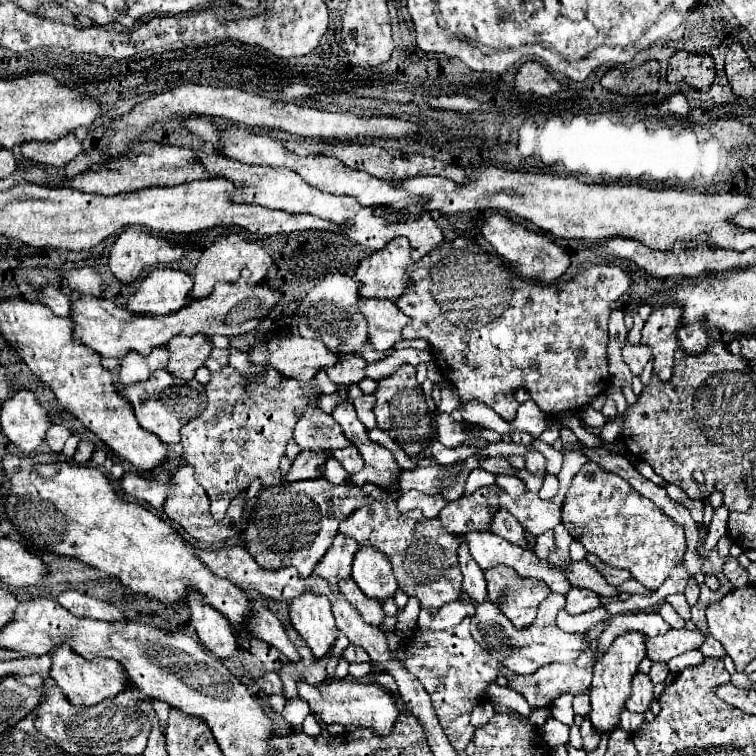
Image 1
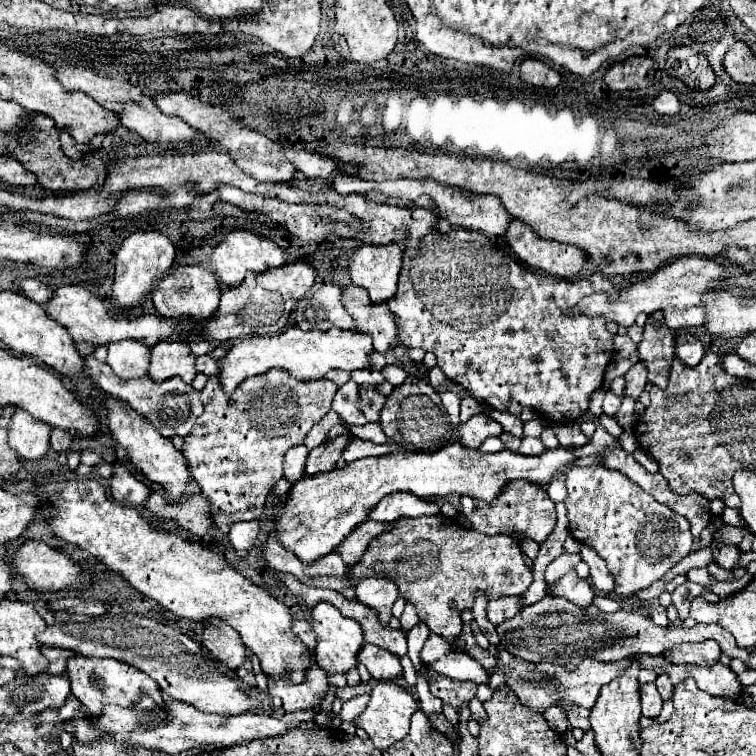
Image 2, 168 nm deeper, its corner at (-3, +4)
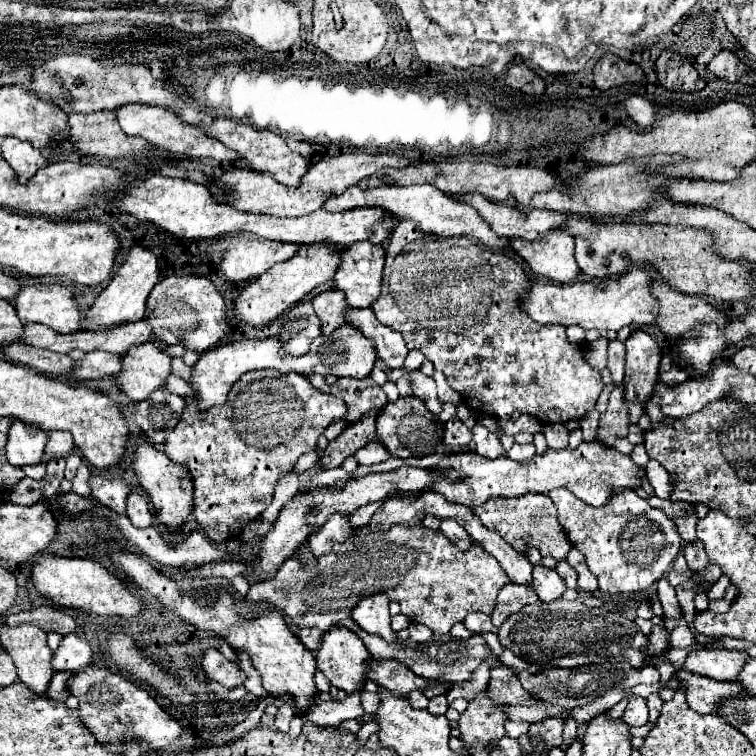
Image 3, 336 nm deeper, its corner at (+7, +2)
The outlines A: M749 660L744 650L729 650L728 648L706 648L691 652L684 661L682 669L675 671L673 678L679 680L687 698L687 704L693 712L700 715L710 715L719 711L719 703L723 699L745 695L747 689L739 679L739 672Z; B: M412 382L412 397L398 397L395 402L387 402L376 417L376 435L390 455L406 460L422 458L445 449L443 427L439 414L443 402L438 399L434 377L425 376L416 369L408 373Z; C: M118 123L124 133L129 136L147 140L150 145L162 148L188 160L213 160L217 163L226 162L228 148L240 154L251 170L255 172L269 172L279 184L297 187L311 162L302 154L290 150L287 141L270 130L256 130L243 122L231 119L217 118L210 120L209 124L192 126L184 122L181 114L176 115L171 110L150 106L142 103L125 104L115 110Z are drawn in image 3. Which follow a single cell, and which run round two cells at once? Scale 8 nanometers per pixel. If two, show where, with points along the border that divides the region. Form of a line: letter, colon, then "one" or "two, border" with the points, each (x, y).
A: two, border (682, 669), (687, 669), (693, 673), (713, 679), (737, 681)
B: two, border (413, 396), (415, 395), (420, 399), (438, 417)
C: two, border (201, 125), (209, 135), (219, 139), (228, 147)

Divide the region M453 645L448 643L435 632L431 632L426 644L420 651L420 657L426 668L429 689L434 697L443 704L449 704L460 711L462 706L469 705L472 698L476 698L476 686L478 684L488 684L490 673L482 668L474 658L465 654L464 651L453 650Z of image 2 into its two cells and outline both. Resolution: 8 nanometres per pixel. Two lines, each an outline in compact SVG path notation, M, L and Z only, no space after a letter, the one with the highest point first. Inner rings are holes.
M431 632L426 644L420 651L423 665L445 674L459 681L471 681L478 684L488 684L490 673L482 668L474 658L464 651L453 650L453 645L448 643L435 632Z
M430 665L424 667L426 668L426 676L428 676L430 692L443 704L449 704L460 711L462 706L469 705L472 698L476 698L477 684L475 682L450 678L445 674L440 674Z

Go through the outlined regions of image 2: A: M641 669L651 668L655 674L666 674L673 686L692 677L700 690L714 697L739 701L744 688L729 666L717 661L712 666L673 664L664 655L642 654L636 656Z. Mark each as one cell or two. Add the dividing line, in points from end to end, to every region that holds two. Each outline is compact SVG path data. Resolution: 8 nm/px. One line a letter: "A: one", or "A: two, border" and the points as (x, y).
A: one

